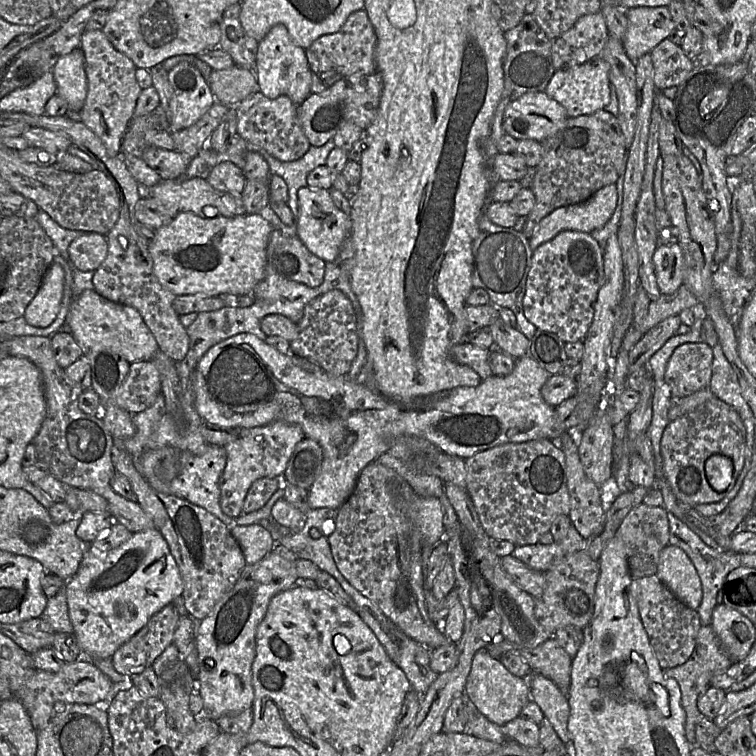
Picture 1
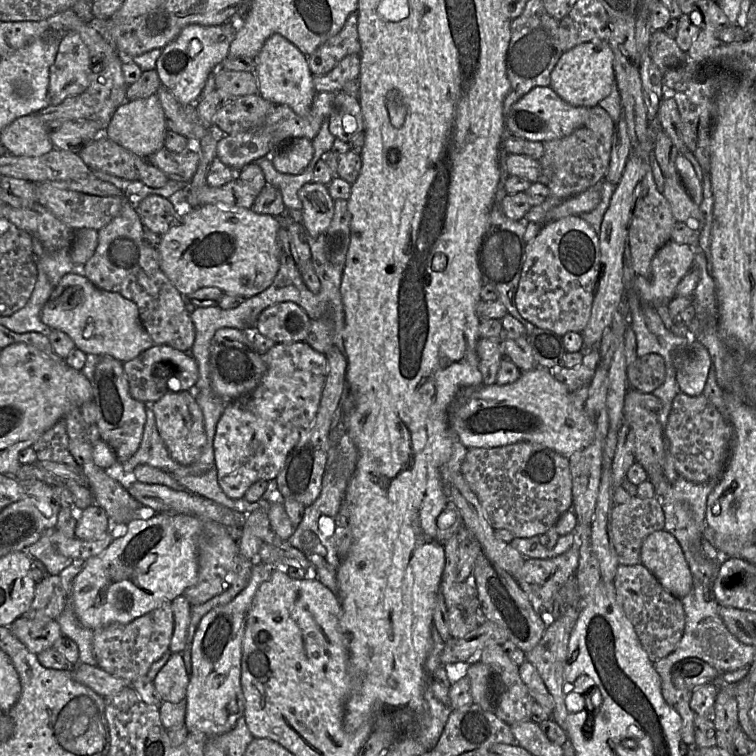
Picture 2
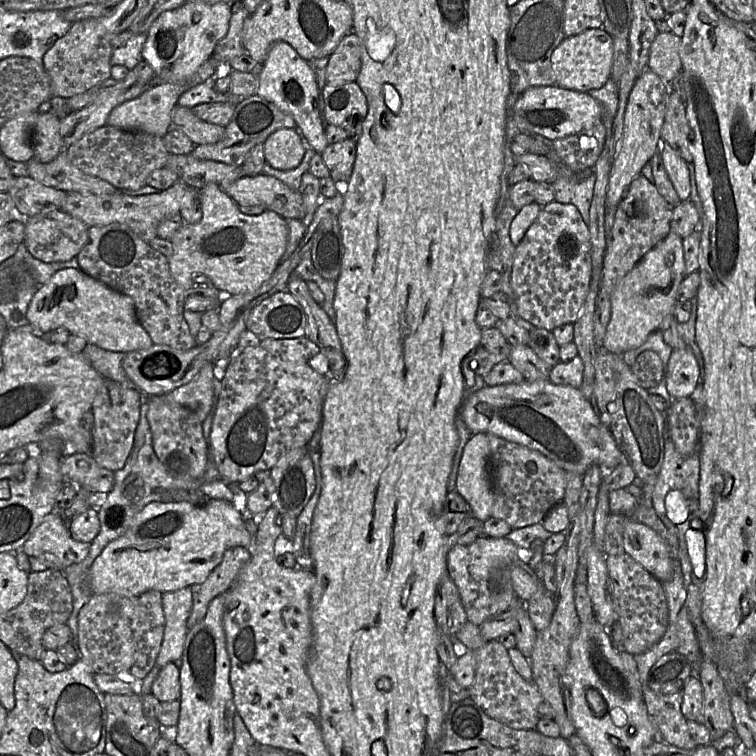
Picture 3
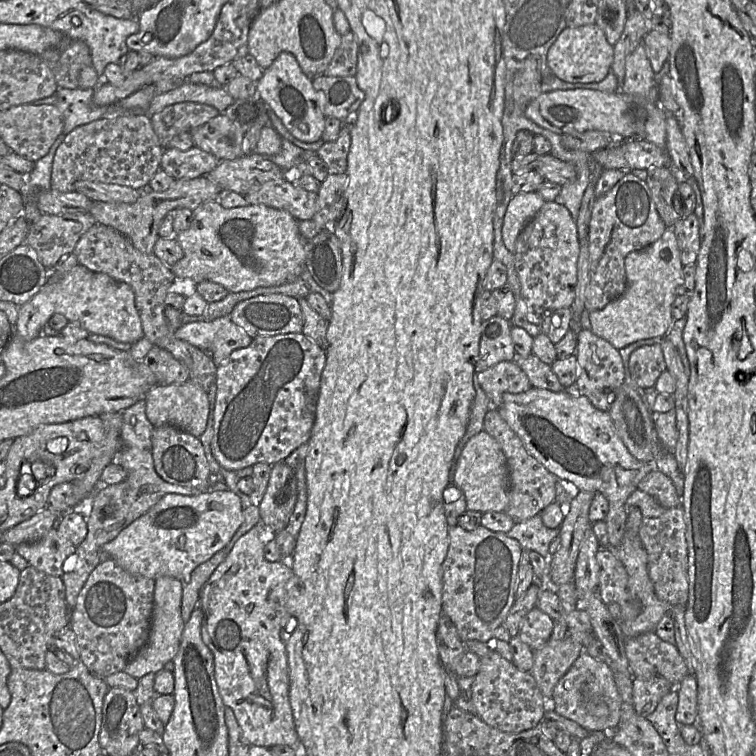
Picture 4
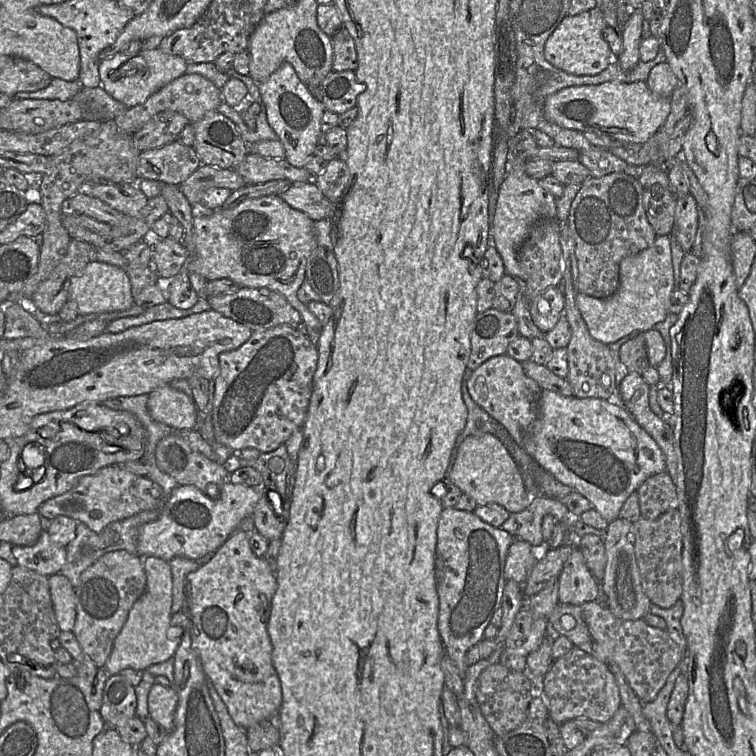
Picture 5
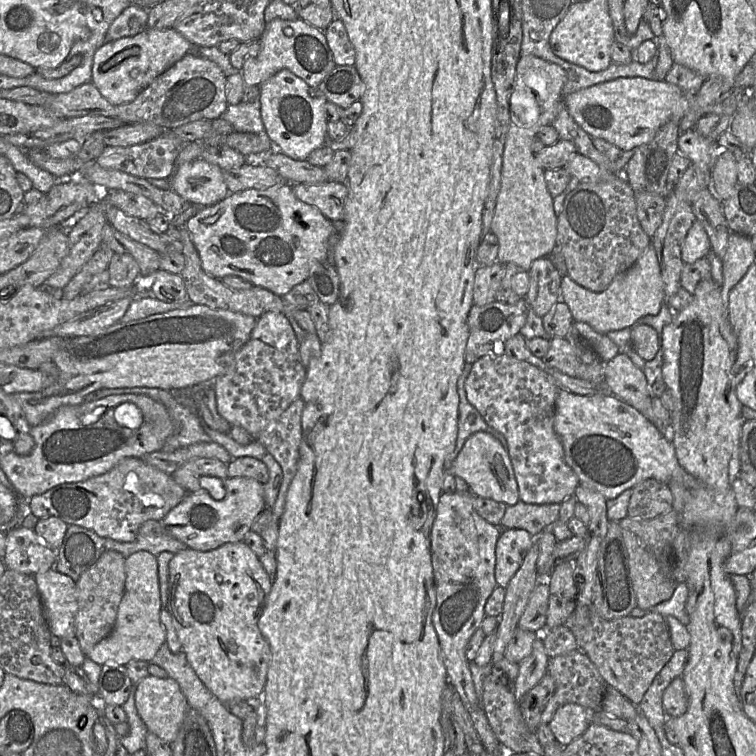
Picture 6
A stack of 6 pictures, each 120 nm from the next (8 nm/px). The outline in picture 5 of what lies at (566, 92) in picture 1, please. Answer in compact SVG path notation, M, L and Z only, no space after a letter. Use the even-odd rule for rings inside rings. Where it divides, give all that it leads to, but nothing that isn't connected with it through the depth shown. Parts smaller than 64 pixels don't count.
M599 7L573 16L566 15L545 43L546 60L559 70L577 76L601 73L613 60L610 47L603 37L605 26L603 12Z

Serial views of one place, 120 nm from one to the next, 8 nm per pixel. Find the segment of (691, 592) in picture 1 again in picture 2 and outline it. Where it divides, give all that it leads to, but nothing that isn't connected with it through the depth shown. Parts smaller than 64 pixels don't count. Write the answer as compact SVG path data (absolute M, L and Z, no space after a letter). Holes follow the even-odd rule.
M661 530L648 535L641 547L641 564L661 586L681 600L692 589L693 576L677 540Z

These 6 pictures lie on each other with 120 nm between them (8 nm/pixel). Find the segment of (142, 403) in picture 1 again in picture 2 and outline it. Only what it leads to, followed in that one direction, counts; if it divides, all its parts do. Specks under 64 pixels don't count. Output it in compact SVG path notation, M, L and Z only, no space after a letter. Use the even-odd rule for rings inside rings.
M154 344L136 358L124 362L123 368L131 396L147 407L168 393L193 390L199 378L197 362L190 352L182 352L168 345Z

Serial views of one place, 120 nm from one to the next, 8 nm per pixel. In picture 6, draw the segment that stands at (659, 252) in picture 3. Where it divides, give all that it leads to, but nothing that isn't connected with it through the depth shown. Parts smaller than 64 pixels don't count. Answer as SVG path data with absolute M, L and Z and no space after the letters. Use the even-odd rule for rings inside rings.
M649 245L636 262L616 276L602 292L590 291L578 285L568 275L562 276L560 296L568 305L574 321L585 322L601 334L638 325L638 319L658 314L665 304L661 268L655 249Z

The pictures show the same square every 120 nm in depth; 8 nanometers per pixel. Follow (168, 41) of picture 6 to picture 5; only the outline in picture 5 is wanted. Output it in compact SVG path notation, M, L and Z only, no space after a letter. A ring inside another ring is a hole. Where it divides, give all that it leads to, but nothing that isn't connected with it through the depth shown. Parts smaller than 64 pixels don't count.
M159 48L140 50L134 54L117 52L99 63L101 86L127 107L144 103L156 91L185 74L186 69L187 62L182 57L165 53Z

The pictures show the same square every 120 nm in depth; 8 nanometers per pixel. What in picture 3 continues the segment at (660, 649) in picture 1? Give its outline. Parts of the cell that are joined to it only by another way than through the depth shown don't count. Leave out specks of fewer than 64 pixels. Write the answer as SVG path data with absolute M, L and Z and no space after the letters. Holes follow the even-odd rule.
M627 554L607 555L606 565L614 609L623 632L622 650L637 655L657 643L669 624L669 611L662 583Z

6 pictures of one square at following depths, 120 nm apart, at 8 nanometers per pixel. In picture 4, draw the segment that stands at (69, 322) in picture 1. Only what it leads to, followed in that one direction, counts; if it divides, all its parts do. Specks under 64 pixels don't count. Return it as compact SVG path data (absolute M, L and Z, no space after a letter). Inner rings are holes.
M80 264L59 279L46 282L36 295L20 307L13 333L24 341L34 339L42 333L54 314L62 314L68 321L80 323L89 334L110 337L122 343L133 344L144 337L132 288Z

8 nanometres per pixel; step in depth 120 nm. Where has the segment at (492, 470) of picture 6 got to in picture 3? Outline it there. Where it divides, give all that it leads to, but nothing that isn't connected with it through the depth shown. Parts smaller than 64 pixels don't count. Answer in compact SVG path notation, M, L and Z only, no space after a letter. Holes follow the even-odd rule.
M472 434L464 447L456 479L456 491L467 502L470 514L481 522L491 517L494 504L489 458L487 435Z

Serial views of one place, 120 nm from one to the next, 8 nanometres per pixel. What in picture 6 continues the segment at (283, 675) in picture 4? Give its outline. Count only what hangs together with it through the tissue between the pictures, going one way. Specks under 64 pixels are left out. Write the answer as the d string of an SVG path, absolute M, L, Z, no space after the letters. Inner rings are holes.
M244 542L225 543L210 551L192 548L174 554L169 563L168 603L166 606L182 651L205 686L223 703L260 703L271 659L269 643L259 628L273 581L259 557Z

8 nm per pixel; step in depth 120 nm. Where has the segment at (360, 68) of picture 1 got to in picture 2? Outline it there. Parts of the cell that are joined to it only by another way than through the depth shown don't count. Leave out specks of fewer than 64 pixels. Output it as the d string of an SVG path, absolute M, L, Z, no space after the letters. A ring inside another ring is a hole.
M356 11L348 17L339 33L329 38L307 56L308 66L314 76L324 75L331 71L345 56L360 55L360 51Z

